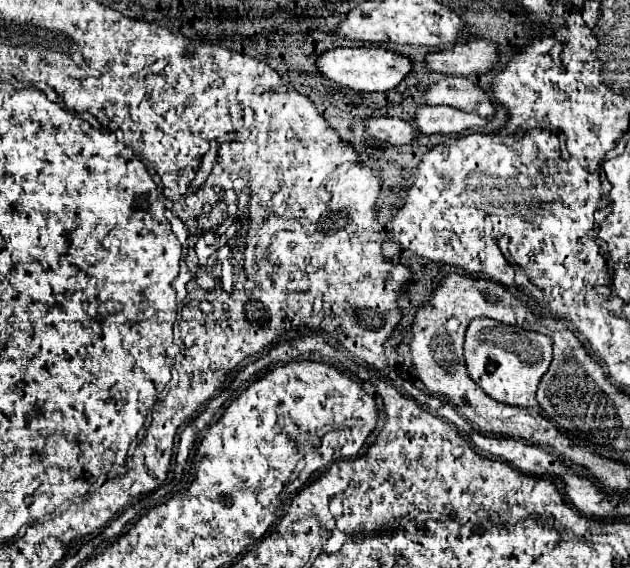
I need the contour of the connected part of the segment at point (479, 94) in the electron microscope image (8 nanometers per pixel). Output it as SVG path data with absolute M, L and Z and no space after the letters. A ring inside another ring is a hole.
M446 77L440 83L434 83L424 93L424 99L428 105L450 105L466 113L478 111L482 117L496 113L488 91L484 91L476 79L472 81L466 77Z

